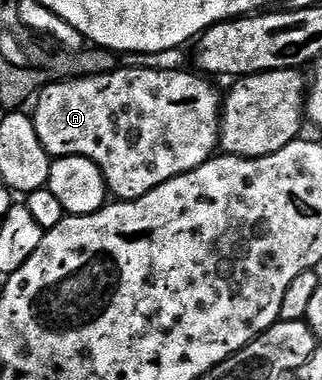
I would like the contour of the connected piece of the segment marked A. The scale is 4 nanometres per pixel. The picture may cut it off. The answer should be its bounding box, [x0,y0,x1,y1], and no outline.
[31,68,223,202]

